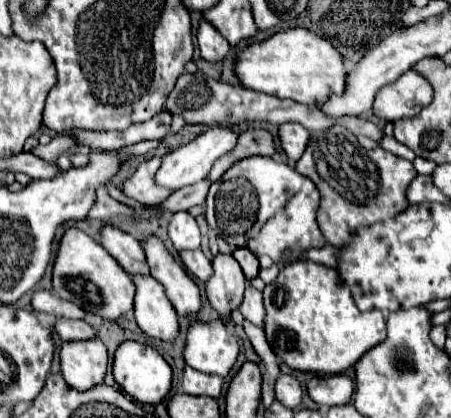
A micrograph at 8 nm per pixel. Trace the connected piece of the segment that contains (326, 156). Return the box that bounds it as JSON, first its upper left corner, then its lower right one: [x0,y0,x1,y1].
[295,126,417,246]

